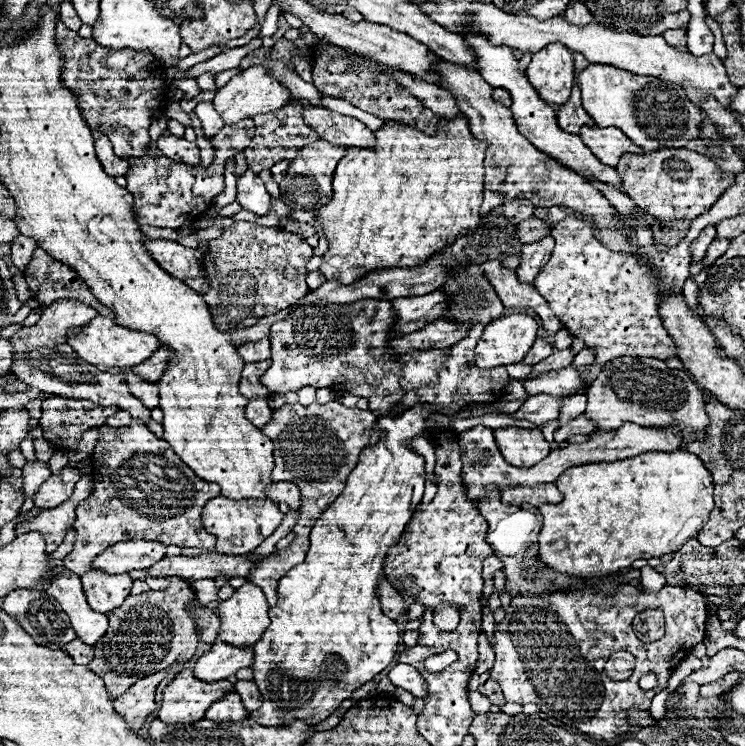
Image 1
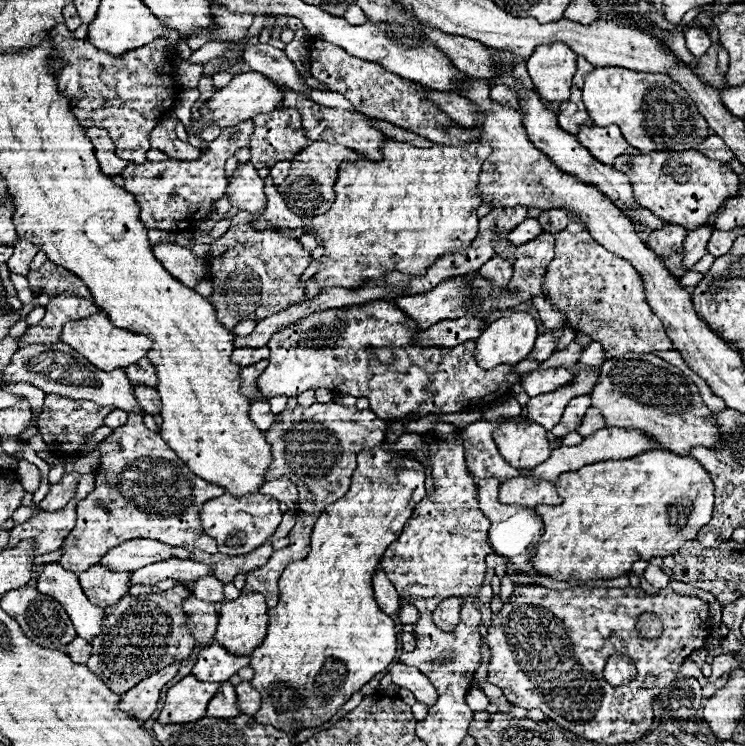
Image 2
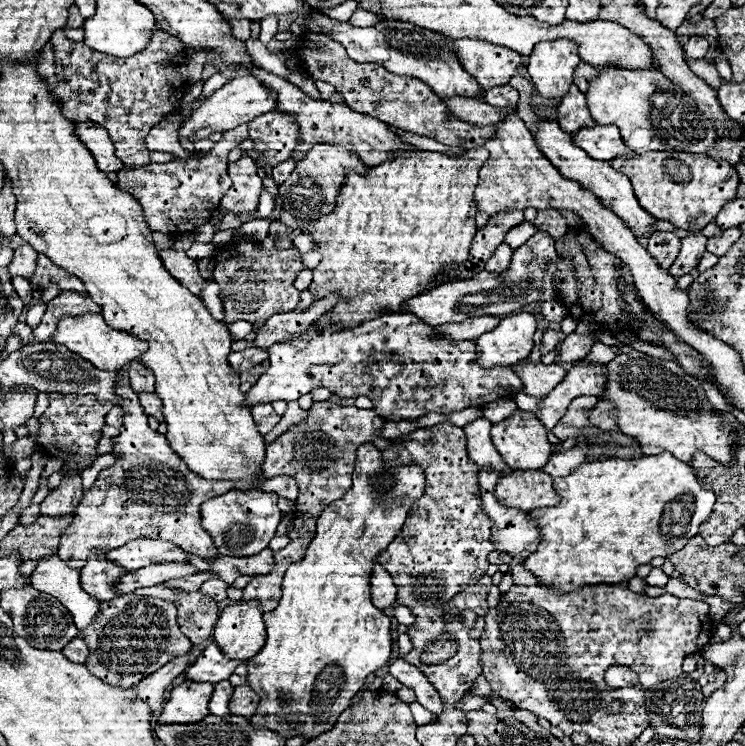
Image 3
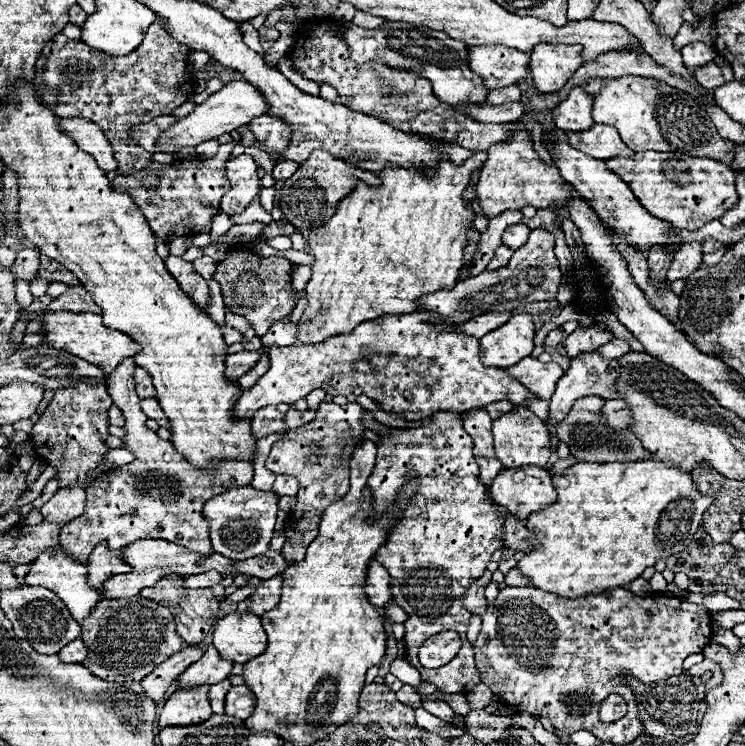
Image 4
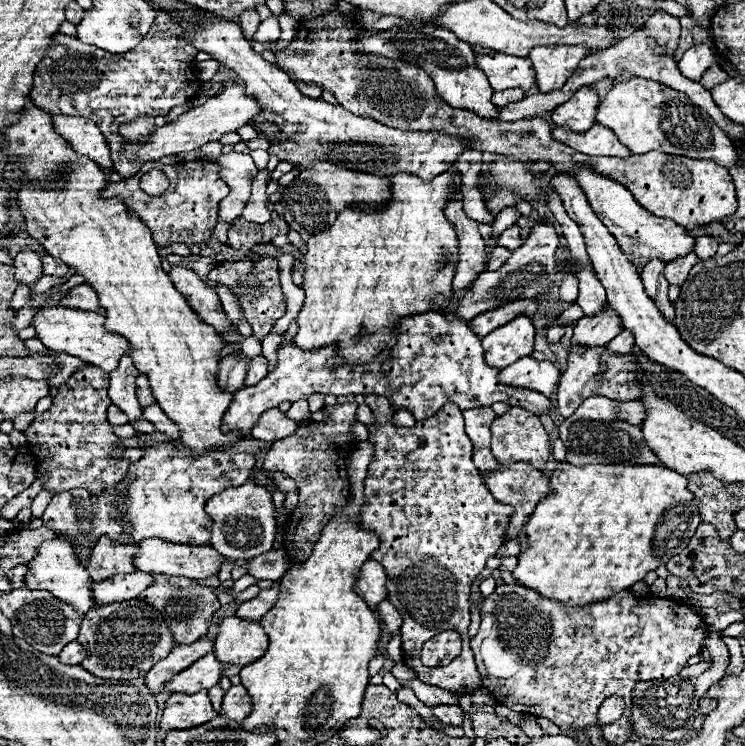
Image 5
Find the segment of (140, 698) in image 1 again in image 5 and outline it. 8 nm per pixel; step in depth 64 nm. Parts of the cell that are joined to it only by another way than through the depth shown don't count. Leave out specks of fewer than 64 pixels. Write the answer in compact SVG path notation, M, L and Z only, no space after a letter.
M202 636L194 644L178 644L164 660L154 664L154 668L146 674L146 686L154 694L160 694L160 684L164 684L168 676L174 676L176 672L180 672L180 668L188 668L188 664L194 664L196 660L200 660L200 656L206 656L212 650L214 638L210 636Z

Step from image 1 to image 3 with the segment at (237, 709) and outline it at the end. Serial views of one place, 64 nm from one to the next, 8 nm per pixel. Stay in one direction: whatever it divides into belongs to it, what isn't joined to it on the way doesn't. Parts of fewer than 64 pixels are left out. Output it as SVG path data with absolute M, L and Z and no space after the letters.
M222 680L218 684L214 684L214 692L210 698L210 714L214 716L226 716L228 712L228 700L232 696L232 686L228 680Z

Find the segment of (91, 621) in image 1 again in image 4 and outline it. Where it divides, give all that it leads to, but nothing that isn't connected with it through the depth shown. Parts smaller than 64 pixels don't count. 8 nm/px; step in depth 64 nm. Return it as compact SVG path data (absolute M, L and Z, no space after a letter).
M60 544L48 548L46 552L42 552L32 564L30 564L30 572L26 574L26 584L28 586L40 586L40 588L48 588L52 592L56 592L56 596L62 598L62 602L70 608L72 616L82 624L82 620L88 616L88 612L98 604L100 594L94 588L88 588L86 582L88 576L88 568L84 564L80 564L76 558L72 558L68 552L64 552L64 548Z

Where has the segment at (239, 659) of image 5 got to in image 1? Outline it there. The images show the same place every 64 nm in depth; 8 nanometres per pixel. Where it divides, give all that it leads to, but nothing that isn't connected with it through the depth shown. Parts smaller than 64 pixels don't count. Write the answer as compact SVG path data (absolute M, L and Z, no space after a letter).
M244 582L232 598L220 602L218 606L218 616L222 622L218 640L238 644L240 648L252 648L270 624L268 610L270 606L264 592L254 588L254 584Z

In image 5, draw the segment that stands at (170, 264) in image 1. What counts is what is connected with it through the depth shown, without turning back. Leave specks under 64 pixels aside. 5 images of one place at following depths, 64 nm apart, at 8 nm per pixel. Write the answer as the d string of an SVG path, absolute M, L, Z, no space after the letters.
M174 264L172 272L170 272L170 278L172 278L176 290L188 300L190 308L206 324L214 326L220 336L224 336L228 330L234 328L234 324L228 320L228 316L222 310L218 294L210 286L206 286L206 282L200 280L194 270Z

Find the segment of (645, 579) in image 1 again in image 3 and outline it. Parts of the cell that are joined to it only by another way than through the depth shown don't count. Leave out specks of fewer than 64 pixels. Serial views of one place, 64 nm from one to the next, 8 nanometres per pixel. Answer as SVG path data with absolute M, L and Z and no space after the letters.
M652 568L652 572L650 572L650 576L646 578L646 582L648 582L650 586L664 588L664 586L666 586L666 582L668 582L668 576L666 576L660 568Z

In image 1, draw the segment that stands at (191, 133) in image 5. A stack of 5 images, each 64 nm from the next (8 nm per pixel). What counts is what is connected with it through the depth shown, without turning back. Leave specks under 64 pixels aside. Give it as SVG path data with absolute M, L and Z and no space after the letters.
M256 66L256 68L248 68L242 74L234 76L224 88L216 90L216 96L212 100L216 112L224 118L224 124L236 124L244 118L252 118L256 114L264 114L264 112L274 112L284 108L284 104L288 102L288 88L284 88L280 82L276 82L266 68Z

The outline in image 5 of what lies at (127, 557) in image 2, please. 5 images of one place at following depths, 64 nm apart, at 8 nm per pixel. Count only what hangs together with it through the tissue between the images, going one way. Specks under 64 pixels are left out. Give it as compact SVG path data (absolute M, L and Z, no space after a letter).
M148 538L148 540L140 542L140 552L136 554L136 568L142 572L188 576L194 580L204 580L204 578L218 576L224 560L228 560L228 558L224 558L220 552L216 552L210 544L192 546L192 544L172 544L172 542L160 540L160 538Z

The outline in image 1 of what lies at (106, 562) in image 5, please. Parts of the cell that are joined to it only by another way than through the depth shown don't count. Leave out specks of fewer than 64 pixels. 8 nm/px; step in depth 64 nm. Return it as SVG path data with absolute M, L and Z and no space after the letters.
M90 570L80 578L90 608L104 614L124 602L134 582L128 574L108 574L100 570Z

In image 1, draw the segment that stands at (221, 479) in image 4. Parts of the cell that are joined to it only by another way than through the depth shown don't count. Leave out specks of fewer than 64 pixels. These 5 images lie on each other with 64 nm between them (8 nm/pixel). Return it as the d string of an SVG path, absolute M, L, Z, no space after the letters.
M132 418L132 422L124 428L100 428L100 440L94 448L92 460L94 460L94 492L80 502L76 508L76 522L74 522L74 548L72 552L63 558L63 566L70 572L84 574L92 568L92 560L104 552L108 546L120 542L120 540L160 540L164 544L174 544L180 548L200 548L214 552L216 538L208 534L200 522L200 512L204 504L216 496L220 496L218 484L208 484L200 480L170 448L166 440L156 438L142 420Z

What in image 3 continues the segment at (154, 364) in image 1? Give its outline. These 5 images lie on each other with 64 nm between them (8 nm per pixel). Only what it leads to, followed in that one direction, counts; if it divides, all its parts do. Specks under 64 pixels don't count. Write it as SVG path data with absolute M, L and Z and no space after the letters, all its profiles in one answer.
M134 360L130 364L130 384L132 384L134 392L150 392L150 394L154 392L154 376L138 360Z

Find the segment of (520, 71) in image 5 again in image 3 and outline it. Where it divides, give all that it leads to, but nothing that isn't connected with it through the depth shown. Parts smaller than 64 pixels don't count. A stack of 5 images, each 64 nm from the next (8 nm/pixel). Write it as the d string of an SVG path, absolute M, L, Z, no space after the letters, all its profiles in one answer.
M454 40L454 50L466 72L470 72L484 90L508 84L524 64L522 54L480 40Z

